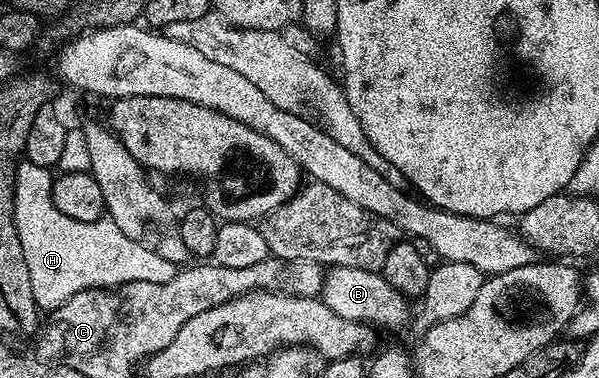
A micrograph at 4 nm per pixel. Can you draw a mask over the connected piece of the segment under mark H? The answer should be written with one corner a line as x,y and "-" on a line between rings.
27,160
21,161
16,167
16,227
18,228
18,240
22,240
22,253
26,255
26,264
30,268
30,284
34,288
34,300
41,311
51,312
56,310
62,304
66,304
66,300
70,300
70,296
74,296
83,290
95,290
97,288
119,288
127,282
137,282
138,280
150,280
151,282
165,282
175,276
178,266
177,263
170,260
162,260
162,256
158,256
158,252
142,248
142,244
138,244
134,240
130,240
126,236
126,232
122,232
122,228
118,228
118,224
114,224
110,220
101,220
99,222
83,222
82,220
70,220
70,216
62,216
62,212
58,212
58,208
52,199
52,180
54,174
47,166
39,166

